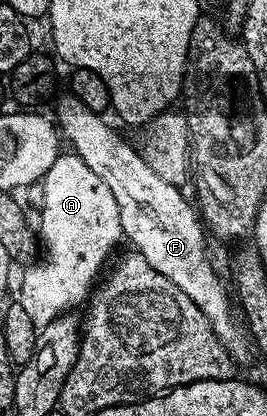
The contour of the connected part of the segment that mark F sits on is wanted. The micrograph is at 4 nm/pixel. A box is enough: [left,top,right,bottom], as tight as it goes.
[57,95,249,363]

